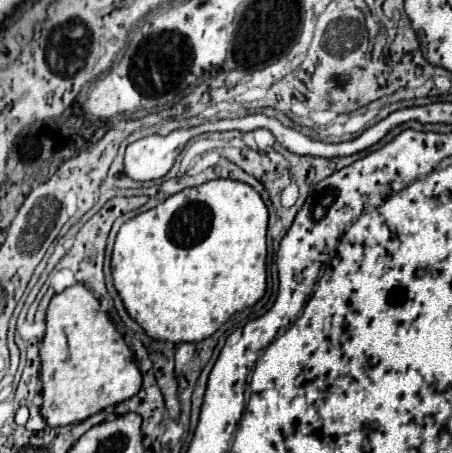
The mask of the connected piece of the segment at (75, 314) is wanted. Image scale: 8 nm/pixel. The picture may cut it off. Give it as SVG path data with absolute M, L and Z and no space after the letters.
M82 283L52 297L46 313L46 335L40 345L40 363L44 399L40 413L50 427L80 423L108 405L130 399L142 387L134 353L100 309L98 299Z

